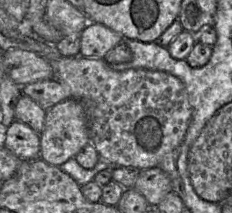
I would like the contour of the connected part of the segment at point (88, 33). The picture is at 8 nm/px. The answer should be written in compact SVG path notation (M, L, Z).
M92 21L88 22L80 36L80 55L93 59L104 59L113 47L123 41L118 32Z

